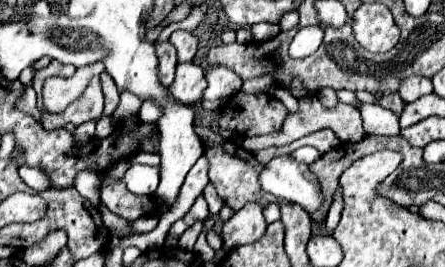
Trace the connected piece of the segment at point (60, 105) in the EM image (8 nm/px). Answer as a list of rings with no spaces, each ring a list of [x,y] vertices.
[[[93,63],[87,67],[81,67],[75,71],[71,79],[61,79],[61,77],[51,77],[43,85],[43,105],[49,113],[59,113],[63,111],[69,103],[73,103],[83,89],[89,85],[91,77],[103,73],[103,63]]]

